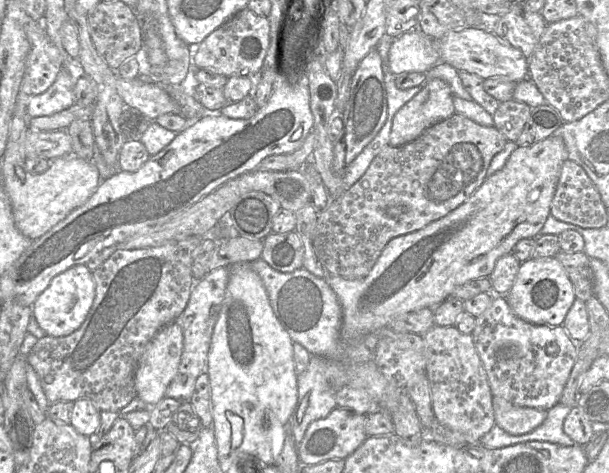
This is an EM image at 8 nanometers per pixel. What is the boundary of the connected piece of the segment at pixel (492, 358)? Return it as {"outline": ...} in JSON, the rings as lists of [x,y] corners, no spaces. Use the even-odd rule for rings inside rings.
{"outline":[[[494,295],[489,307],[476,318],[471,336],[486,371],[493,396],[501,397],[515,406],[545,411],[559,402],[579,351],[579,343],[571,339],[563,325],[529,323],[514,314],[505,297]]]}

